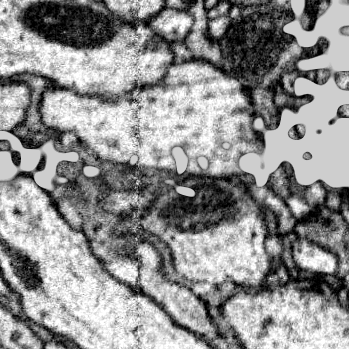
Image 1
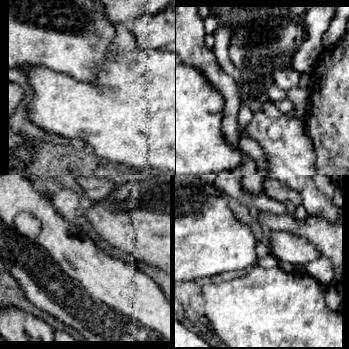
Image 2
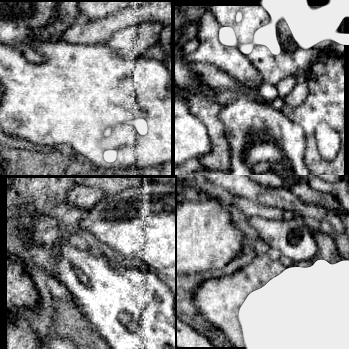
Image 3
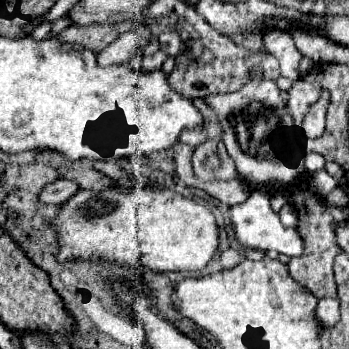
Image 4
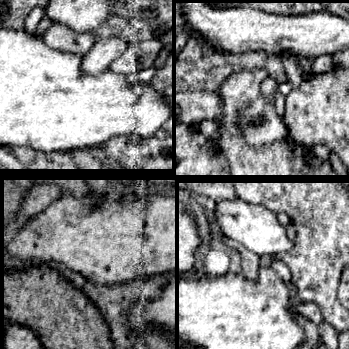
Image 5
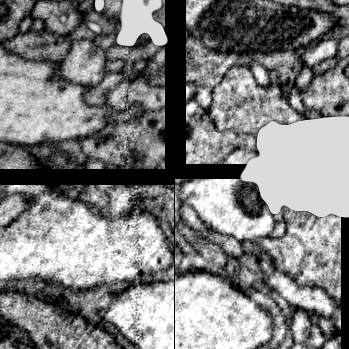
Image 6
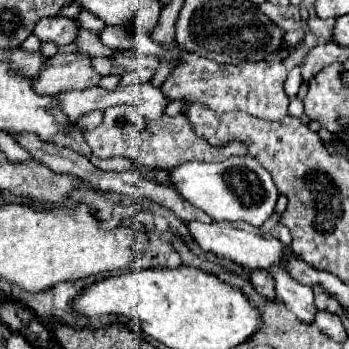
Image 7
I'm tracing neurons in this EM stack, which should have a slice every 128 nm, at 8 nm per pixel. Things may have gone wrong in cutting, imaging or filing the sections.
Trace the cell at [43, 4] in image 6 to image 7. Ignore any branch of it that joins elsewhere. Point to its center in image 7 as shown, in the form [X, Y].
[61, 31]

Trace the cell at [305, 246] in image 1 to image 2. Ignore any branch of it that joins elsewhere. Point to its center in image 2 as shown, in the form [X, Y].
[291, 248]

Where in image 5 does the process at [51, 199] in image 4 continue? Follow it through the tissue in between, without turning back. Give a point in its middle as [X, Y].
[40, 197]

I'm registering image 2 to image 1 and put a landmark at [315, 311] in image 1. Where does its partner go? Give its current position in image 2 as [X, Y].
[307, 308]

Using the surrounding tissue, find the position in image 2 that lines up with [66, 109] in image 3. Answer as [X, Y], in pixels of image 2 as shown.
[79, 108]

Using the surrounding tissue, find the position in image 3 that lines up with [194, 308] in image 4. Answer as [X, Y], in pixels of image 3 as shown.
[196, 305]

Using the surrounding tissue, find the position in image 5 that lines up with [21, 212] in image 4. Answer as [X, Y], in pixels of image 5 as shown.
[25, 217]

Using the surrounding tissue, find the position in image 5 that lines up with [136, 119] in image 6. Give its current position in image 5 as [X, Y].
[143, 119]

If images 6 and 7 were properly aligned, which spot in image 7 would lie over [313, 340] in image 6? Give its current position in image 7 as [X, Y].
[321, 336]

